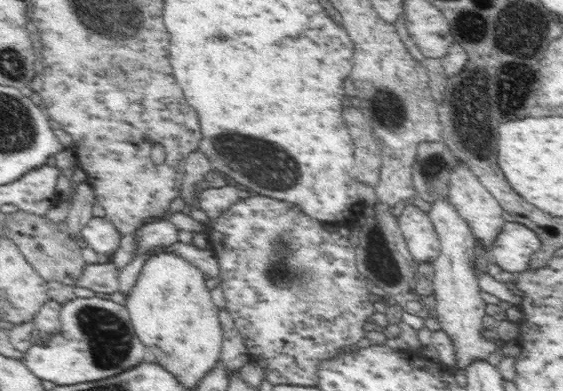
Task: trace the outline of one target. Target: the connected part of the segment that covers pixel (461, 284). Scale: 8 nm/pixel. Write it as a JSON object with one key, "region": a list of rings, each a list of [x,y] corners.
{"region":[[[437,199],[431,203],[428,212],[434,229],[440,240],[440,253],[432,260],[434,269],[433,290],[436,298],[433,315],[437,317],[439,326],[451,339],[455,356],[450,362],[459,370],[469,368],[471,362],[487,360],[491,353],[502,350],[504,342],[494,343],[481,336],[482,322],[487,316],[486,303],[481,299],[478,275],[474,269],[476,259],[476,238],[471,232],[469,223],[459,215],[450,199]]]}

